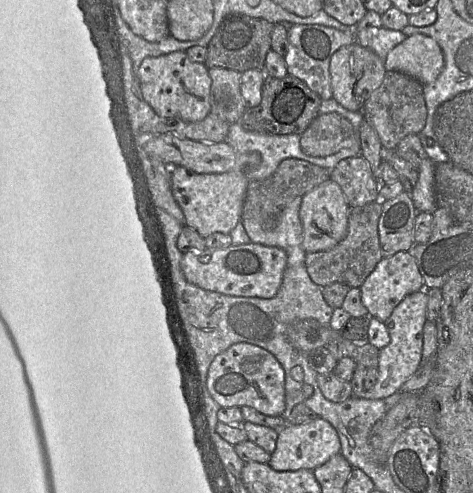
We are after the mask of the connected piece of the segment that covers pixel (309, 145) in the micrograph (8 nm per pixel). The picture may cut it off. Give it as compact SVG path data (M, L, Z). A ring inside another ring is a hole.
M336 112L319 114L300 135L302 151L310 156L325 157L351 147L356 139L352 123Z

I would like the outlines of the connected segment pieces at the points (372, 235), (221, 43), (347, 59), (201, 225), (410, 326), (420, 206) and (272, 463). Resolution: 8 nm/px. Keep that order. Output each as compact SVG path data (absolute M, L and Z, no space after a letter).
M380 200L362 206L350 207L348 231L345 238L329 250L306 253L304 265L315 284L320 287L333 283L342 283L356 288L362 286L383 257L378 232L381 213Z
M242 14L227 16L218 27L207 45L204 64L210 68L224 68L243 73L247 70L265 68L266 56L271 49L272 31L275 24L262 18L252 18Z
M355 42L338 49L331 57L329 66L333 99L350 111L362 112L366 100L382 83L385 61L370 49Z
M179 165L171 168L172 193L184 215L184 225L206 238L214 233L229 234L242 220L249 179L245 172L197 173Z
M427 290L407 295L384 321L390 341L379 351L378 378L370 390L362 393L364 399L380 399L398 392L402 385L417 371L423 347L423 327L427 321Z
M427 157L418 167L418 180L410 192L410 196L419 212L433 213L438 207L435 194L436 164Z
M317 418L282 428L268 465L275 471L314 470L338 453L341 453L341 443L337 431L328 421Z

